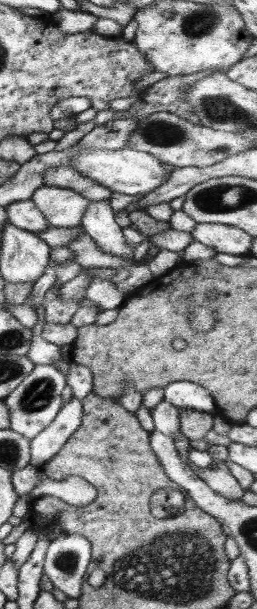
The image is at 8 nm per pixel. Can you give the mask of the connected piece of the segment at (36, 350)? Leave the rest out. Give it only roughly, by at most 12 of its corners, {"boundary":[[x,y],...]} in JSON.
{"boundary":[[35,307],[38,323],[32,327],[32,343],[26,357],[37,364],[62,360],[60,346],[41,336],[45,308]]}

